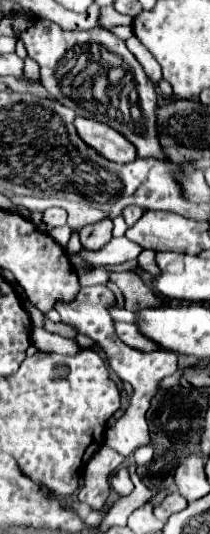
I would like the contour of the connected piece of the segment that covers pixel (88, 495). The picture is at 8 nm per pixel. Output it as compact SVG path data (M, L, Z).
M99 449L93 459L87 463L83 473L83 489L79 491L79 501L89 503L93 509L99 509L111 489L109 489L109 475L123 463L125 457L119 457L115 449Z

